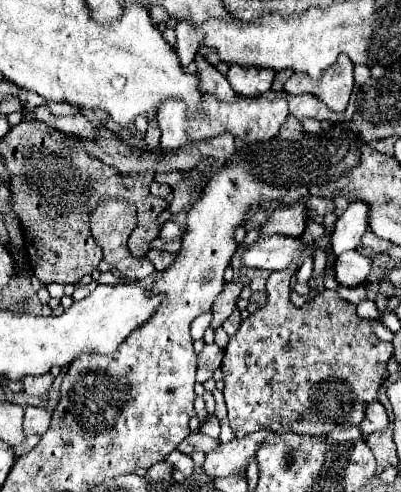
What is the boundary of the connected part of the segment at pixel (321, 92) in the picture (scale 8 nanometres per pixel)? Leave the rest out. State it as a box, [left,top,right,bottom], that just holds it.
[285,55,353,113]

